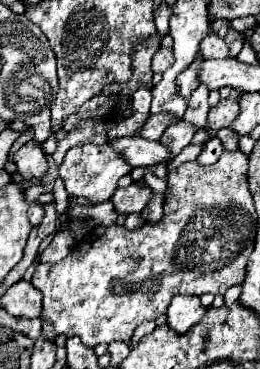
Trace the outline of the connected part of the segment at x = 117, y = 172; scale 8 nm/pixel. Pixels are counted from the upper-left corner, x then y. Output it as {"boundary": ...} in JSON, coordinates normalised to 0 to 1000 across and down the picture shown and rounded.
{"boundary":[[[327,385],[327,390],[281,396],[258,412],[258,423],[227,455],[227,477],[242,482],[265,531],[288,531],[288,537],[319,531],[319,537],[350,542],[358,553],[388,553],[388,547],[427,542],[427,531],[450,509],[450,488],[473,482],[481,472],[496,472],[504,461],[512,461],[512,450],[473,428],[473,417],[435,407],[435,396],[419,385],[388,390],[388,396]]]}

